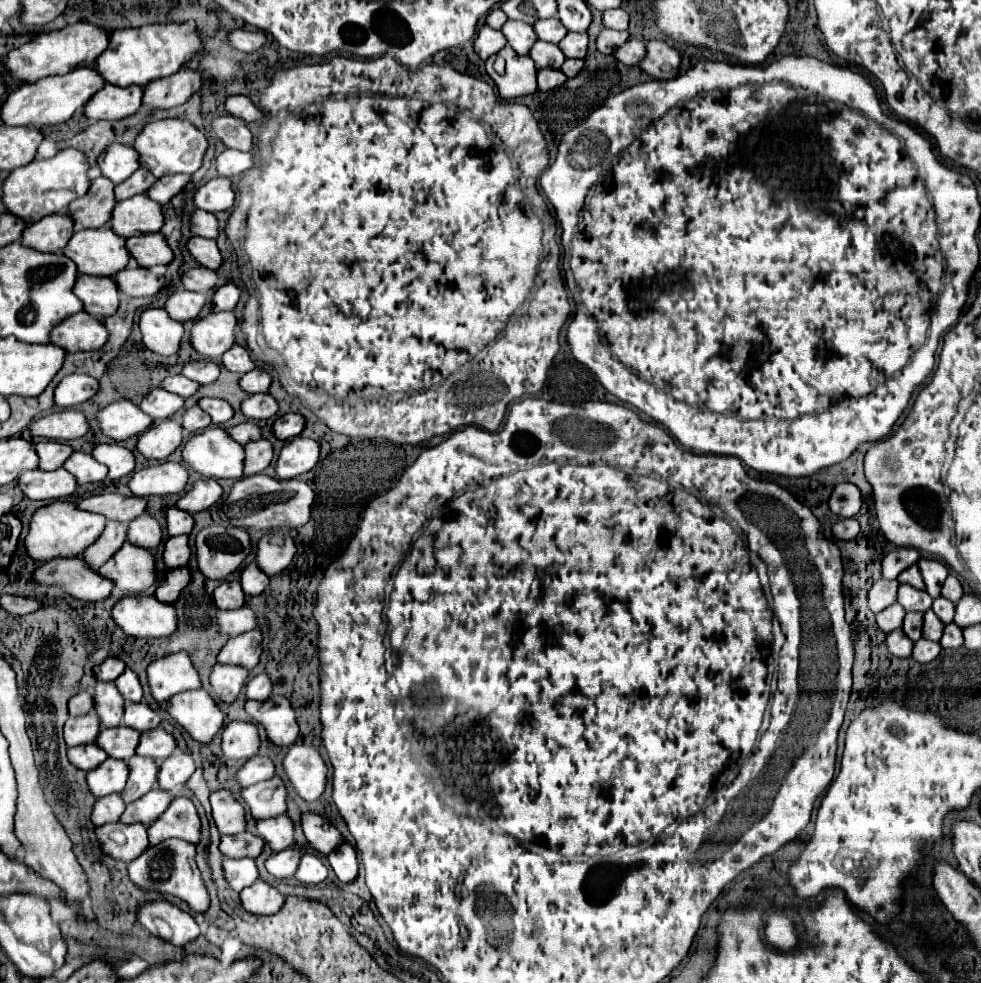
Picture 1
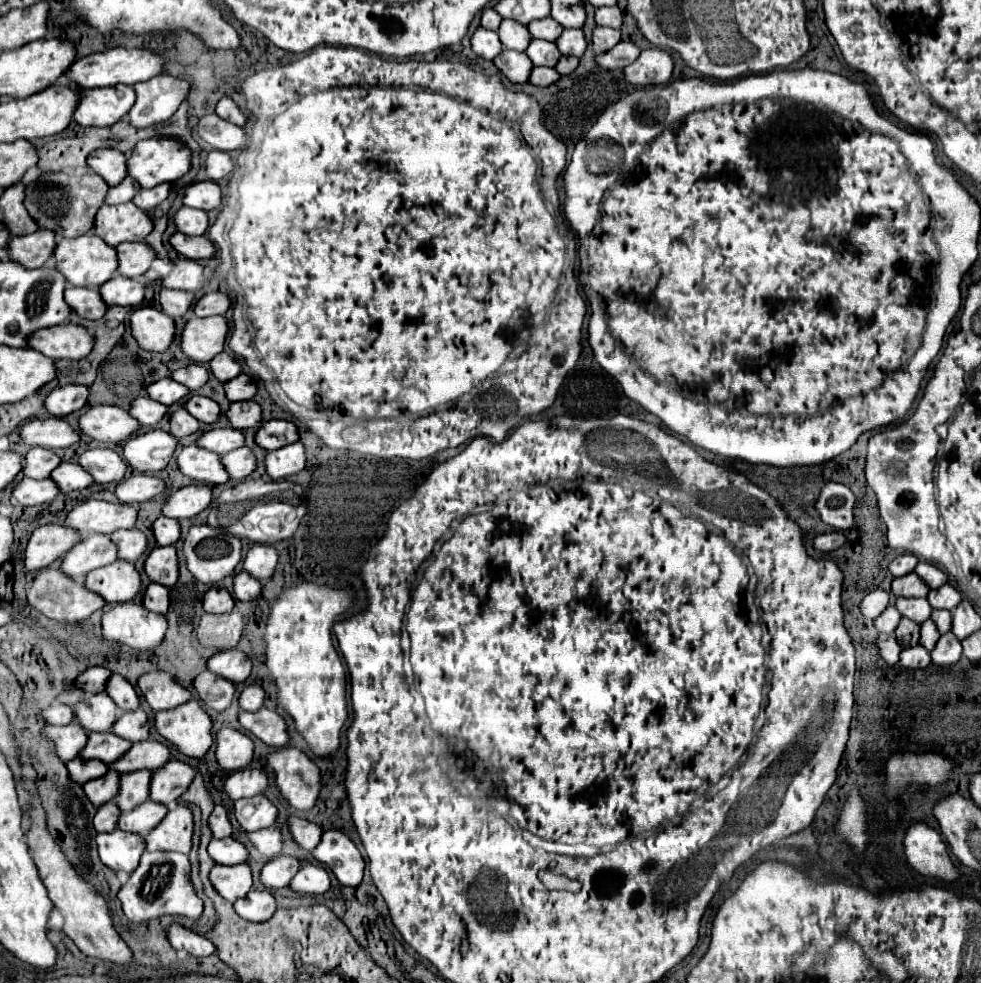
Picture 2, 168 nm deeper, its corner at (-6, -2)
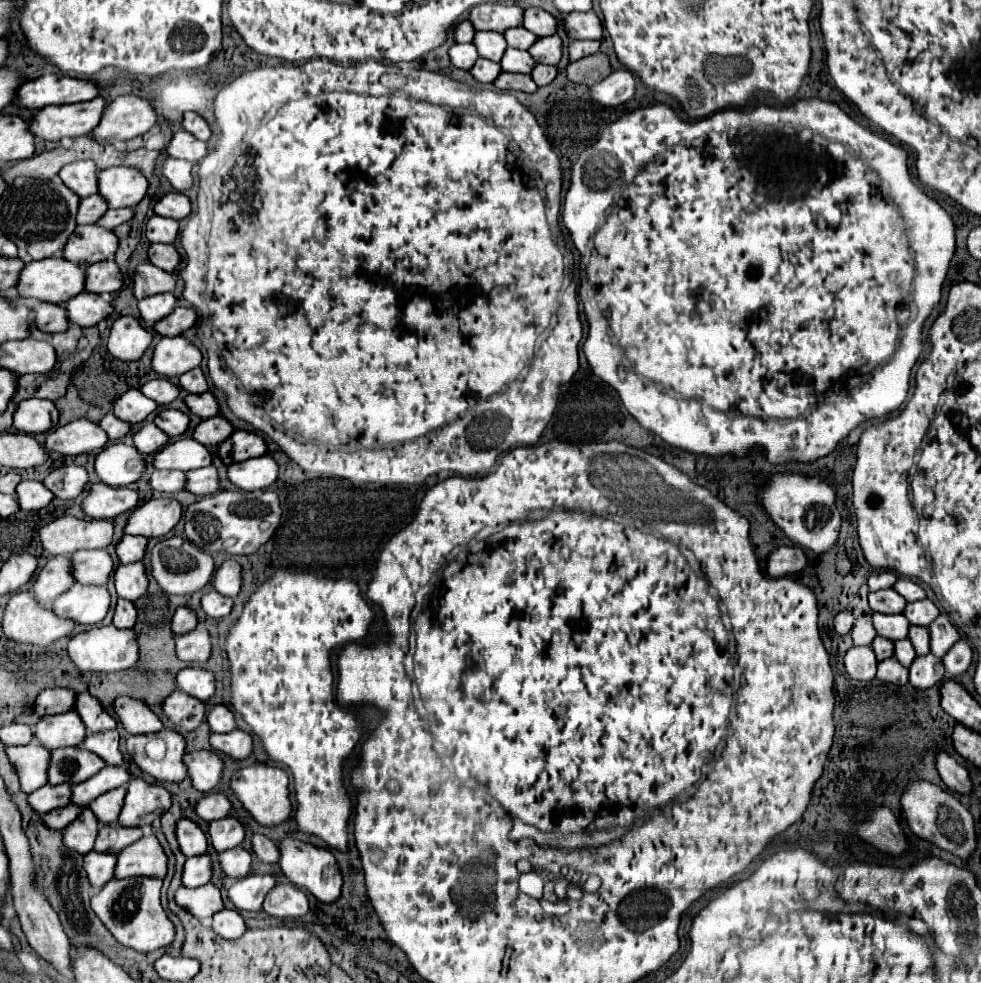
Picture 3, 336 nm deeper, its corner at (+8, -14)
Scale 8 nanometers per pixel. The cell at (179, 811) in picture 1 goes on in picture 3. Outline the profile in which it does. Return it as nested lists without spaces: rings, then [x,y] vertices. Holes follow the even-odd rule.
[[[142,837],[116,855],[114,879],[126,877],[154,877],[164,879],[166,875],[166,853],[156,837]]]

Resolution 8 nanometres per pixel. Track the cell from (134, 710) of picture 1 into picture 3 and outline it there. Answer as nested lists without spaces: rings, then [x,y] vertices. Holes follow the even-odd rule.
[[[102,731],[102,733],[88,733],[80,743],[82,749],[100,755],[106,765],[122,765],[122,753],[118,747],[120,735],[118,731]]]

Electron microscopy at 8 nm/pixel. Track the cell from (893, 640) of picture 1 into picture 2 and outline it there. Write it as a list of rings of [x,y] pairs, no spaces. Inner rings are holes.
[[[882,633],[876,643],[878,643],[878,647],[880,647],[880,655],[882,655],[890,665],[896,665],[896,663],[900,661],[900,651],[902,651],[902,647],[900,647],[900,643],[896,641],[894,635]]]

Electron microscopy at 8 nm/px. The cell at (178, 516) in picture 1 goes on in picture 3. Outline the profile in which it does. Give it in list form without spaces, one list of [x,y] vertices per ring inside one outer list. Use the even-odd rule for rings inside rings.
[[[124,535],[120,539],[120,543],[116,545],[116,557],[120,563],[134,563],[134,561],[142,561],[144,553],[146,553],[146,543],[148,539],[144,537],[136,537],[136,535]]]

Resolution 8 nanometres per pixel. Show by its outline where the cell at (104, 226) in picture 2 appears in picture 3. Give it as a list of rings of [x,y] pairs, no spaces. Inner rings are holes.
[[[78,225],[62,249],[62,257],[82,269],[92,263],[112,259],[118,247],[116,235],[112,231],[96,225]]]

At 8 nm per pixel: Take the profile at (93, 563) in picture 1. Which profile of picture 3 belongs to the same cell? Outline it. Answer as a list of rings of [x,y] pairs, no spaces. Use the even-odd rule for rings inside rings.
[[[52,557],[38,573],[32,593],[36,601],[44,607],[50,607],[52,601],[68,591],[68,587],[74,585],[72,571],[68,571],[68,557]],[[40,579],[40,581],[38,581]]]

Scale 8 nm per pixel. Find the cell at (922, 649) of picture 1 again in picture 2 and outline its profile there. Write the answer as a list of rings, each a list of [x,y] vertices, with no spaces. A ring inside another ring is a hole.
[[[922,645],[916,647],[908,647],[902,651],[900,655],[900,665],[910,667],[910,669],[924,669],[932,663],[930,659],[930,651],[926,651]]]

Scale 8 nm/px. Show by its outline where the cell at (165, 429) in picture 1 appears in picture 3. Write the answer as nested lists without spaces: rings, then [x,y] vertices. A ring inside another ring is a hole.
[[[110,443],[94,459],[94,471],[100,481],[120,487],[138,481],[146,467],[144,457],[130,443]]]

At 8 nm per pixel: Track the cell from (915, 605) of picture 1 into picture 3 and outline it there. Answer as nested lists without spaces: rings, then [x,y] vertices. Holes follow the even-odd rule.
[[[874,613],[872,615],[872,625],[876,627],[876,633],[890,639],[890,641],[898,641],[904,639],[908,635],[908,627],[910,623],[904,619],[902,613],[898,615],[884,615],[884,613]]]

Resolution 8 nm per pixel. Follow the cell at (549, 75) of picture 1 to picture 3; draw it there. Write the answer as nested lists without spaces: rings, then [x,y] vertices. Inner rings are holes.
[[[500,73],[494,81],[496,89],[502,91],[524,91],[524,93],[534,93],[538,87],[530,79],[530,75],[520,75],[520,73]]]

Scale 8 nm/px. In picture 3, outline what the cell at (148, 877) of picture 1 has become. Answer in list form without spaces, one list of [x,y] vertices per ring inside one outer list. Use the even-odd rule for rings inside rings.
[[[110,879],[100,889],[100,893],[92,897],[92,909],[120,945],[140,953],[150,953],[168,947],[174,939],[174,925],[170,923],[160,905],[160,889],[160,879]]]

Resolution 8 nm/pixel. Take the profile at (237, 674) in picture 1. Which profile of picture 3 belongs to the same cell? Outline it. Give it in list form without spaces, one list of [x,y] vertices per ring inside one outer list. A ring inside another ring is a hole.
[[[184,691],[170,693],[162,703],[162,711],[178,731],[194,731],[206,715],[204,703],[184,695]]]

